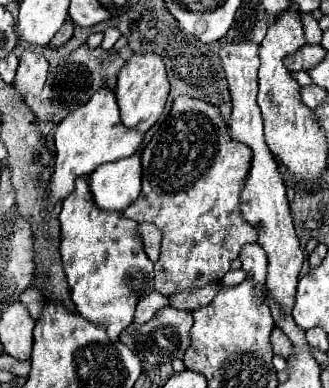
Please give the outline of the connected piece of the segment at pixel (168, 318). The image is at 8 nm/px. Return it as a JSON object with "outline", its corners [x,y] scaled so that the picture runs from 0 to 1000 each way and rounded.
{"outline":[[[523,789],[480,799],[456,830],[426,840],[419,918],[456,943],[553,923],[578,887],[578,845],[584,804],[535,799]]]}

